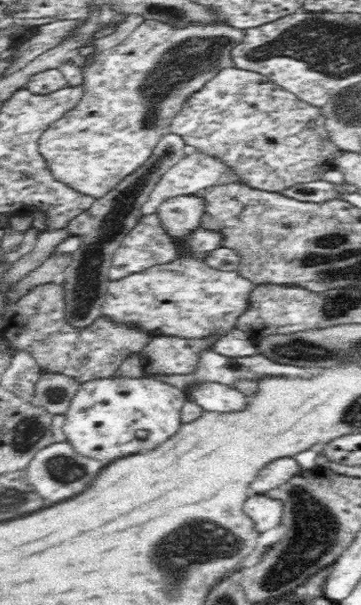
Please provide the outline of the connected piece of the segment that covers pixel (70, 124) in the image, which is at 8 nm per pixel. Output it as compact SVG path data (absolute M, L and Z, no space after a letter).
M144 21L144 23L140 23L140 25L128 35L128 39L126 39L124 43L112 47L110 51L102 51L90 67L84 67L84 69L82 69L84 87L86 87L84 99L76 105L74 111L66 113L58 123L54 123L54 127L46 129L46 131L42 133L42 137L40 137L40 153L42 153L42 157L46 159L48 169L54 173L54 177L56 177L60 183L68 185L72 191L82 193L82 195L86 195L86 197L100 199L100 197L104 197L106 193L110 193L114 187L118 187L118 183L124 181L126 175L130 175L130 173L134 173L136 169L140 169L140 167L152 157L156 145L162 141L164 135L170 133L170 125L172 125L174 117L180 113L182 105L188 101L188 97L190 97L192 93L200 91L218 71L222 71L222 69L232 69L232 67L234 67L234 63L232 63L232 59L230 59L230 51L232 51L236 45L240 45L242 39L244 39L244 33L242 33L240 29L228 25L228 23L226 23L226 25L190 25L190 27L186 27L186 29L174 29L174 27L170 27L170 25L166 25L166 23L160 23L160 21Z

